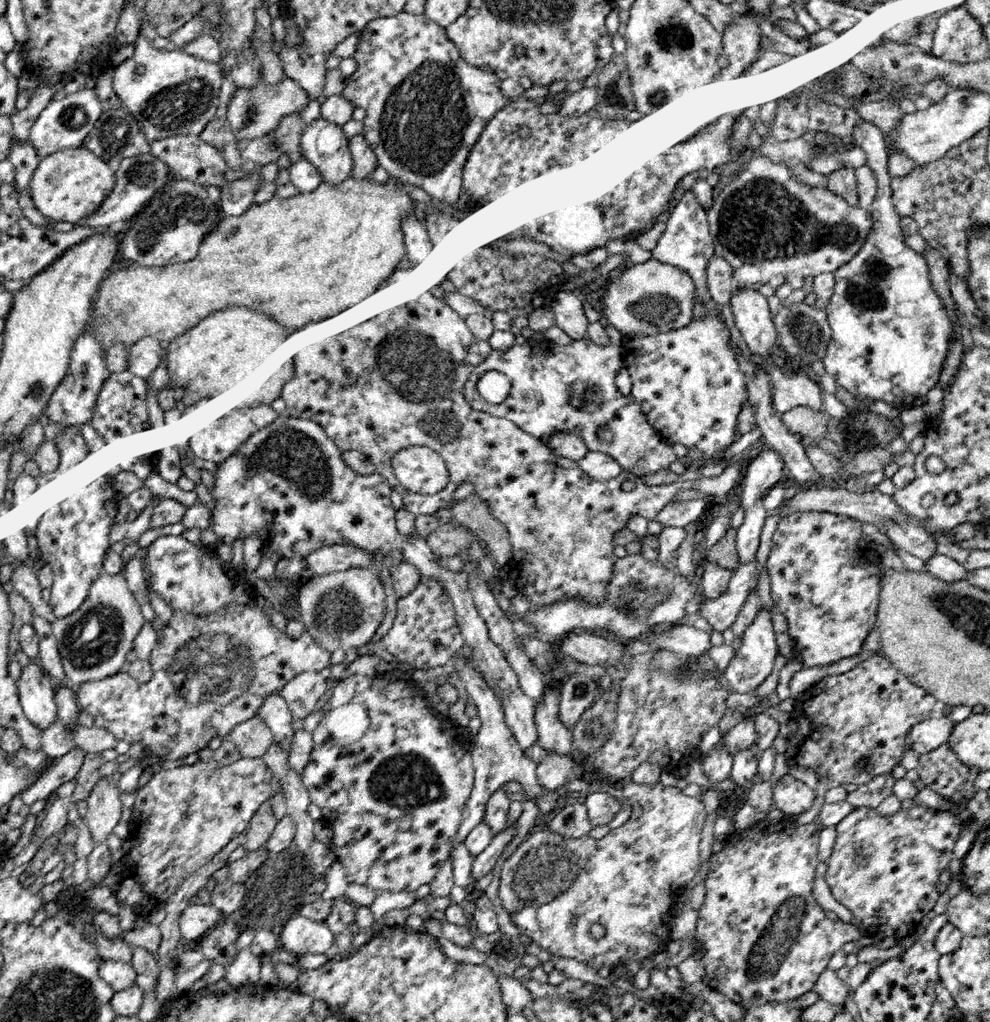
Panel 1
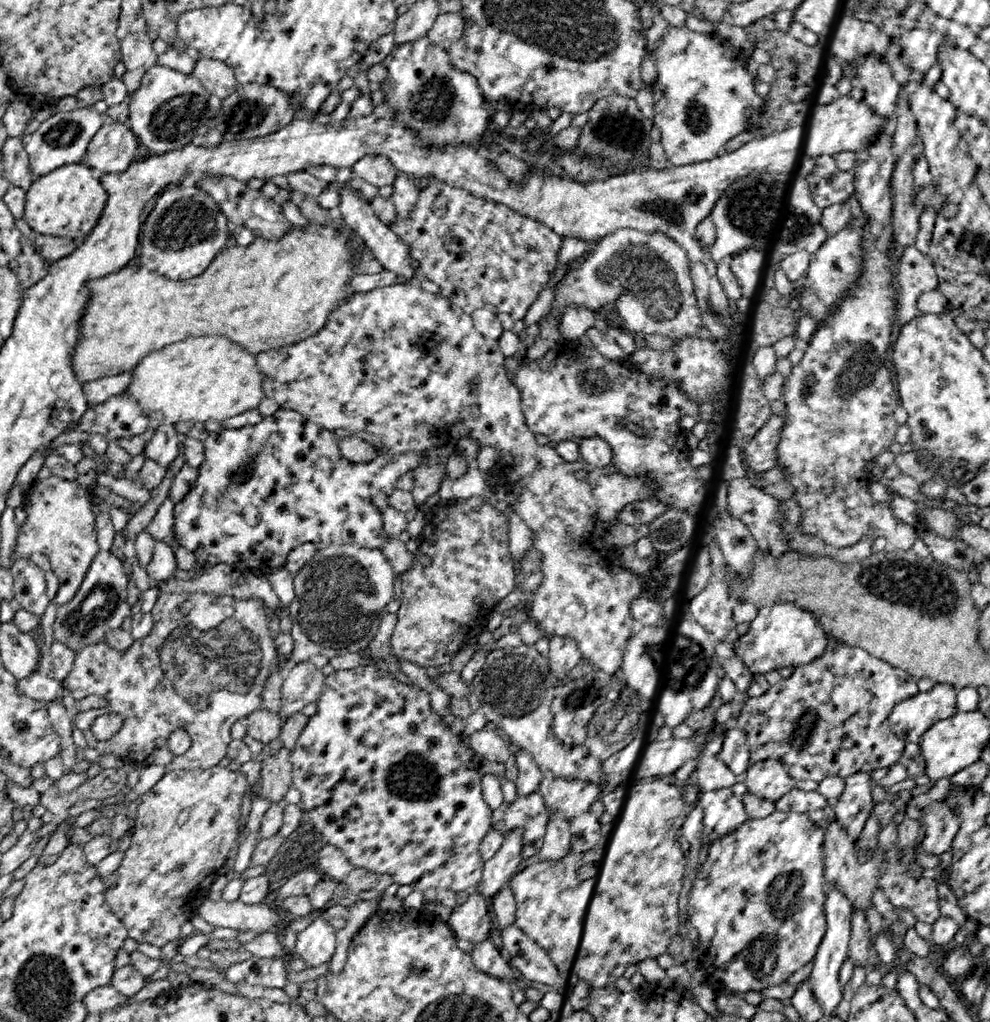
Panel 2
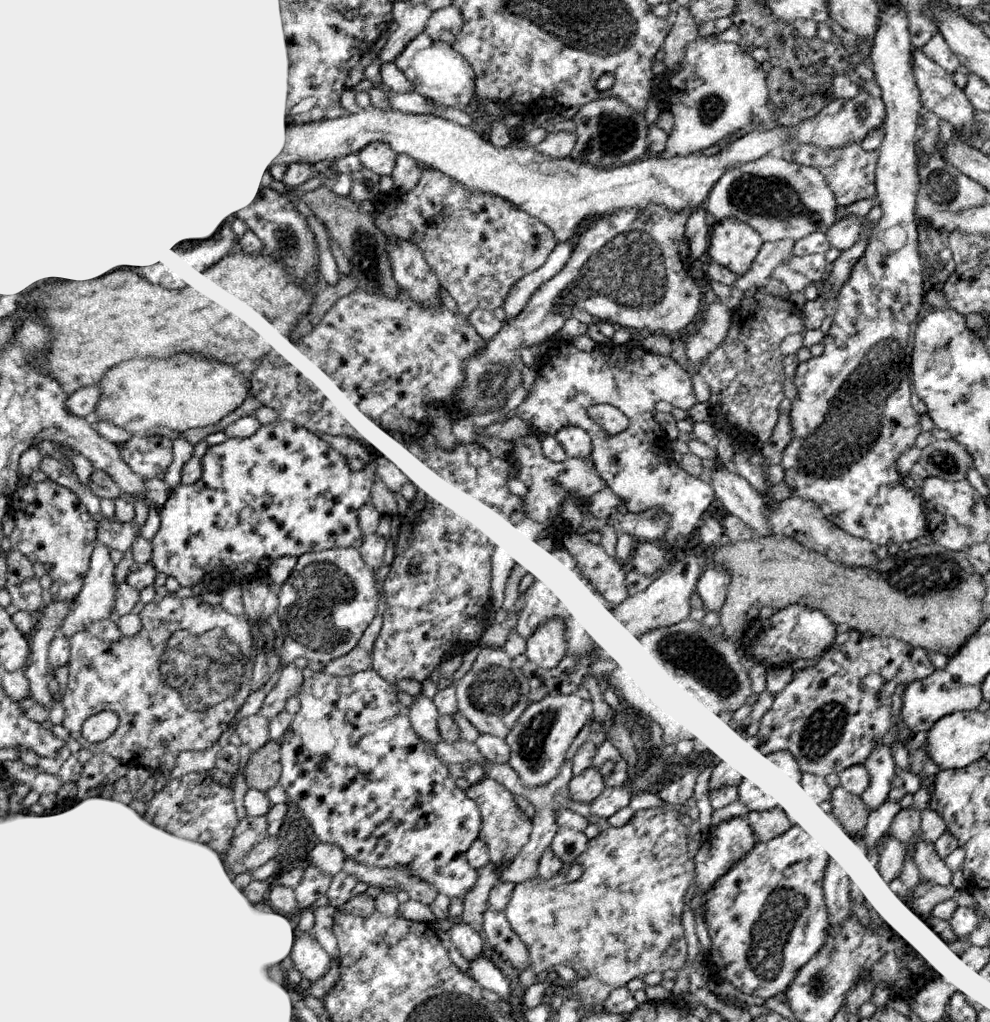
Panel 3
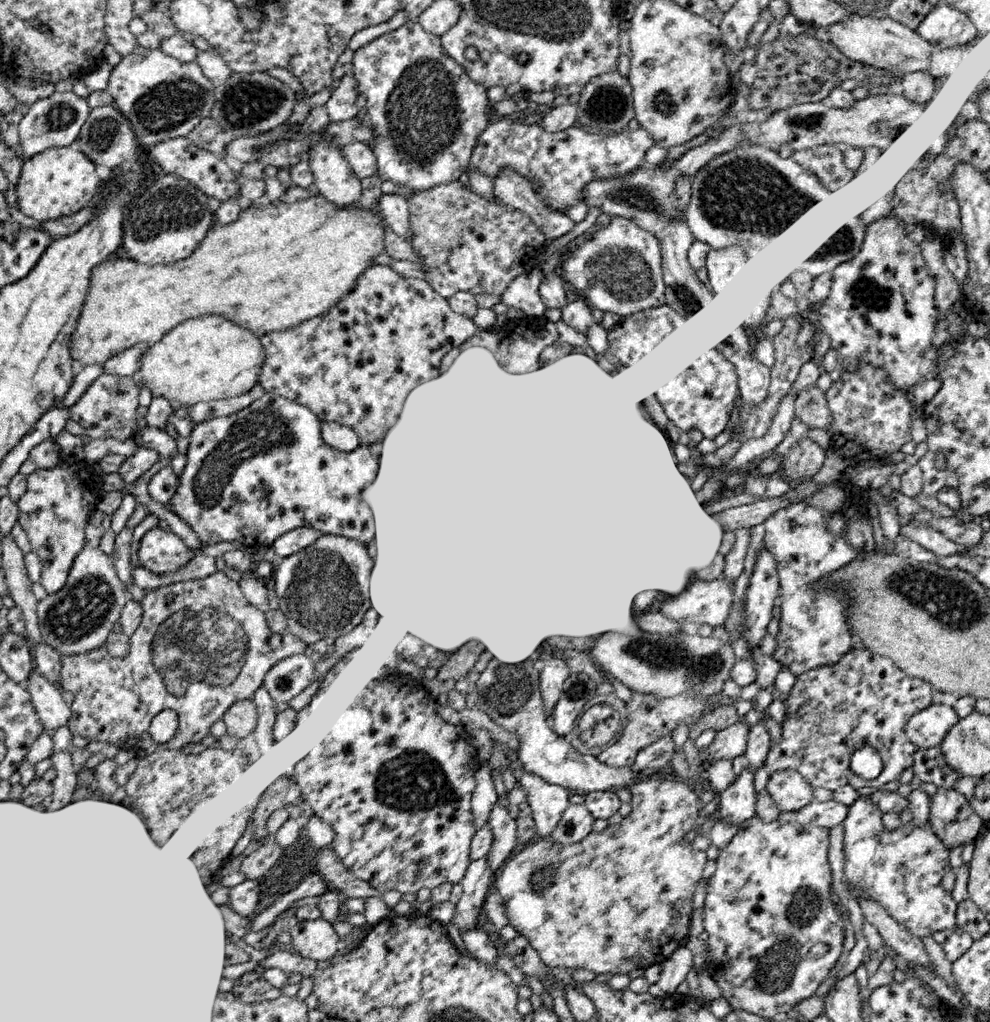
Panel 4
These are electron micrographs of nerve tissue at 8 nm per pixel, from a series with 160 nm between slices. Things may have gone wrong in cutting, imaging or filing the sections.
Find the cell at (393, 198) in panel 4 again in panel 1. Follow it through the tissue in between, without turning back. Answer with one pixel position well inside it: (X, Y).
(420, 250)

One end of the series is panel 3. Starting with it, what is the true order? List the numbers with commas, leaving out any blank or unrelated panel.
3, 2, 4, 1

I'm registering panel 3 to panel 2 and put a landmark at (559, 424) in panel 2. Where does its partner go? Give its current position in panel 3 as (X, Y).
(548, 416)

